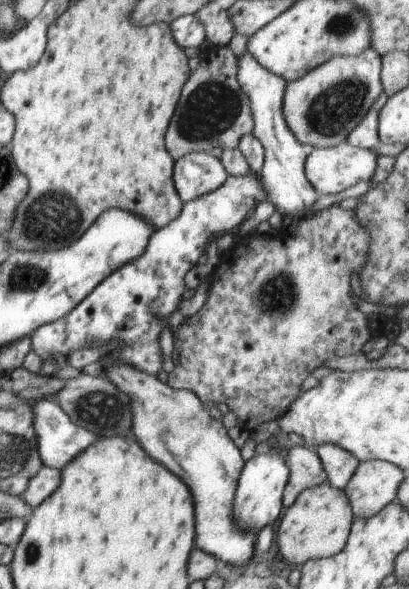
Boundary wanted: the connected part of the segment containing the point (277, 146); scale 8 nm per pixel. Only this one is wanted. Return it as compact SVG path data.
M248 50L238 56L236 80L250 100L250 112L254 119L253 135L260 140L265 150L264 166L259 176L268 196L267 201L271 201L278 212L291 216L294 221L310 218L315 214L314 204L319 193L305 174L304 163L309 155L309 148L296 140L283 115L283 96L287 83L281 76L260 65Z

